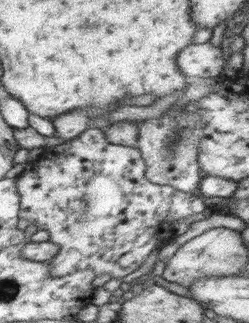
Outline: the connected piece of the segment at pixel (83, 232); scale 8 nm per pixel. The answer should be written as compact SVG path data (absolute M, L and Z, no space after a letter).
M92 126L71 141L44 148L43 155L29 164L16 178L16 183L20 197L19 217L39 230L49 231L48 240L59 246L57 255L47 261L53 277L70 277L75 271L92 269L95 277L109 275L111 279L122 279L139 269L155 249L164 247L175 237L174 221L197 215L206 208L200 195L147 181L146 165L139 149L109 143L105 129Z

